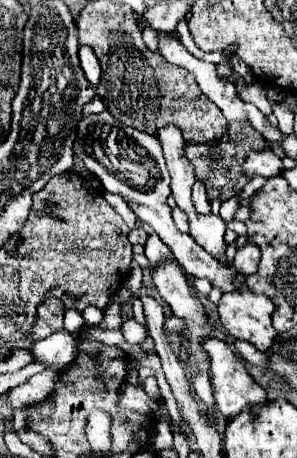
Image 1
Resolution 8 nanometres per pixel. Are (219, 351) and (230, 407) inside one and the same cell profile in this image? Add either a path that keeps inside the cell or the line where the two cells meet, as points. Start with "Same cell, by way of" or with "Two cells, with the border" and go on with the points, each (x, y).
Same cell, by way of (222, 381)

